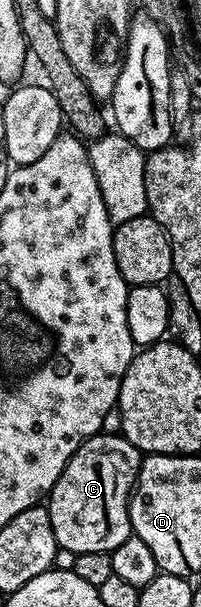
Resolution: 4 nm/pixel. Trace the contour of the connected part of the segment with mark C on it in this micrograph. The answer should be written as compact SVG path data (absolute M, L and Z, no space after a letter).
M121 434L91 436L75 451L65 470L51 487L45 500L49 518L53 522L56 545L76 554L81 552L111 552L131 535L131 494L135 490L135 479L139 477L141 453Z

